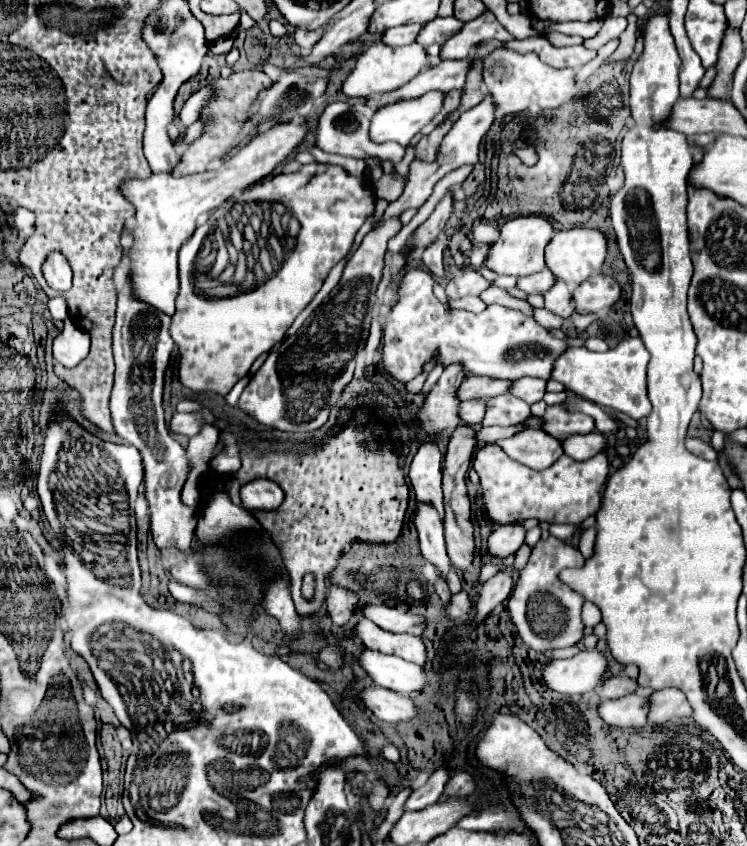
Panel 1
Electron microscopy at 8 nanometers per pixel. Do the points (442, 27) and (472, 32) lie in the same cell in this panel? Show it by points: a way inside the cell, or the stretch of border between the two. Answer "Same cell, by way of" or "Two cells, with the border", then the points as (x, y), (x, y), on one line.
Two cells, with the border (442, 46), (452, 36), (454, 36), (454, 34), (457, 34), (464, 27), (465, 23)

